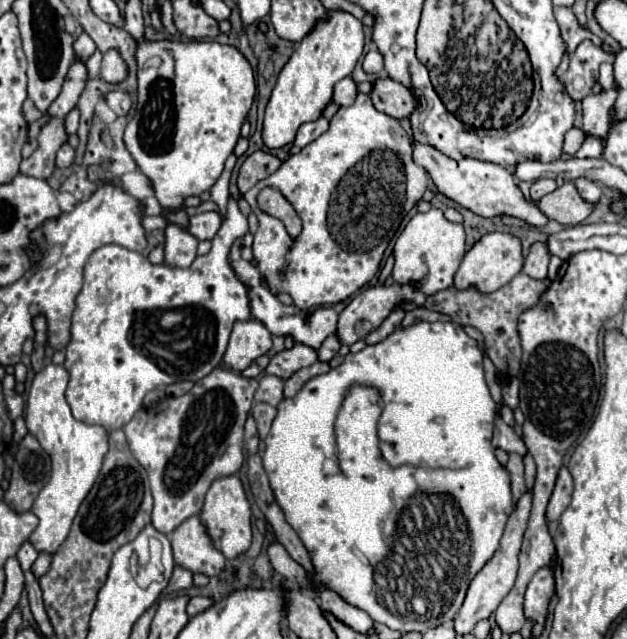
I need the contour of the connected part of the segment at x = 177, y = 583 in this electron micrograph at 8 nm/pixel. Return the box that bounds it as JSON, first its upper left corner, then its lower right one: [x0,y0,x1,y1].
[165,567,193,593]

